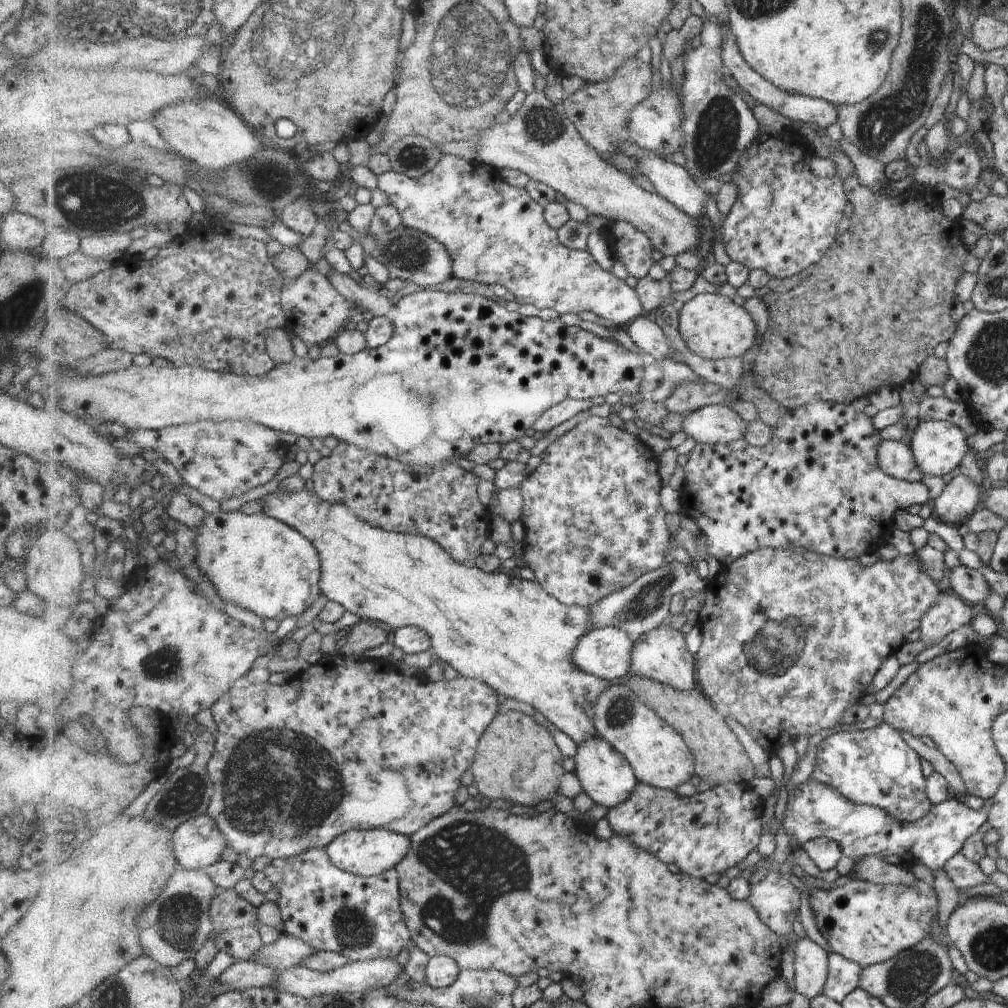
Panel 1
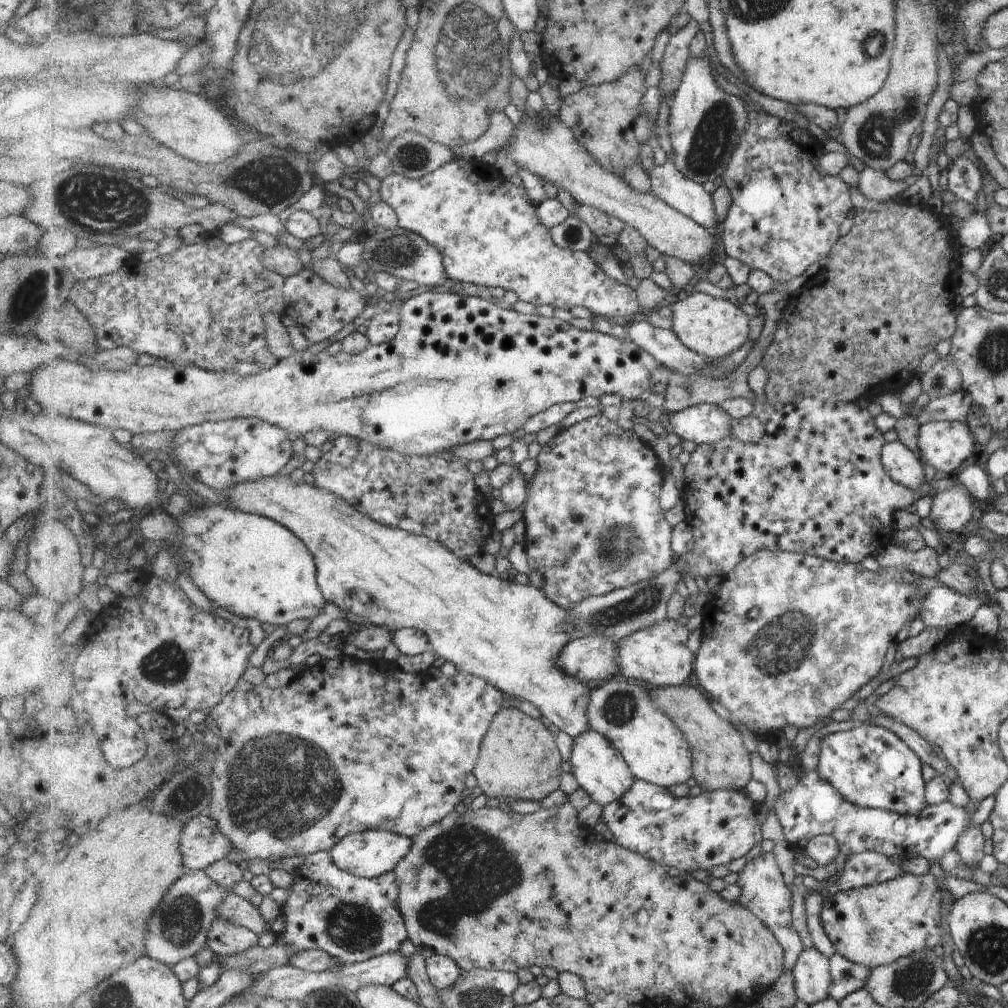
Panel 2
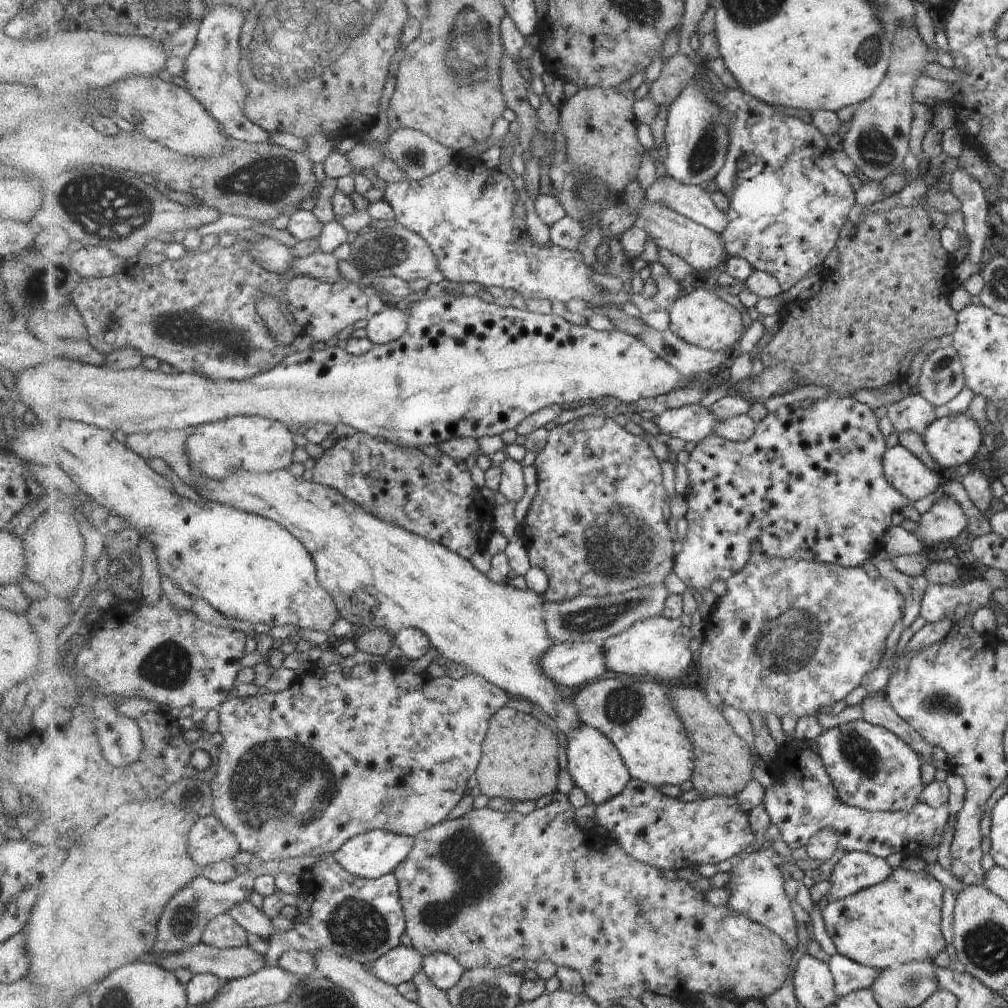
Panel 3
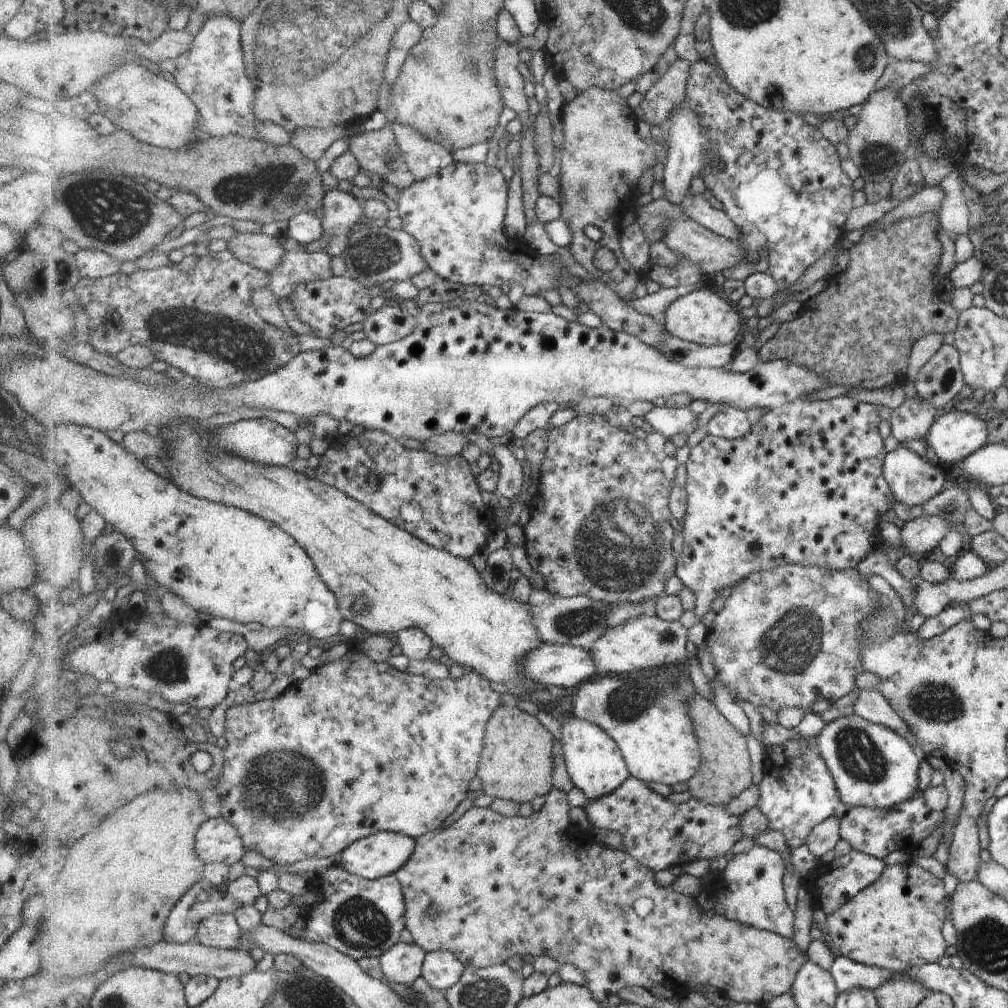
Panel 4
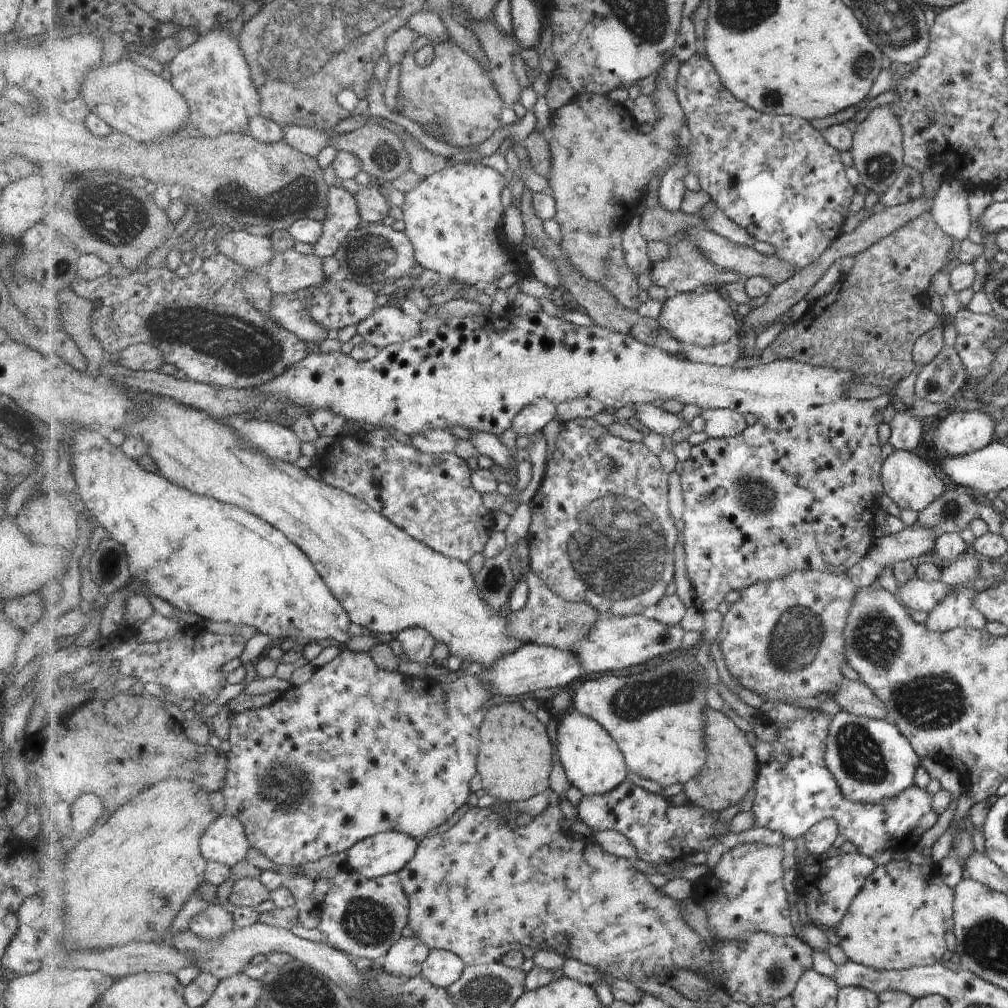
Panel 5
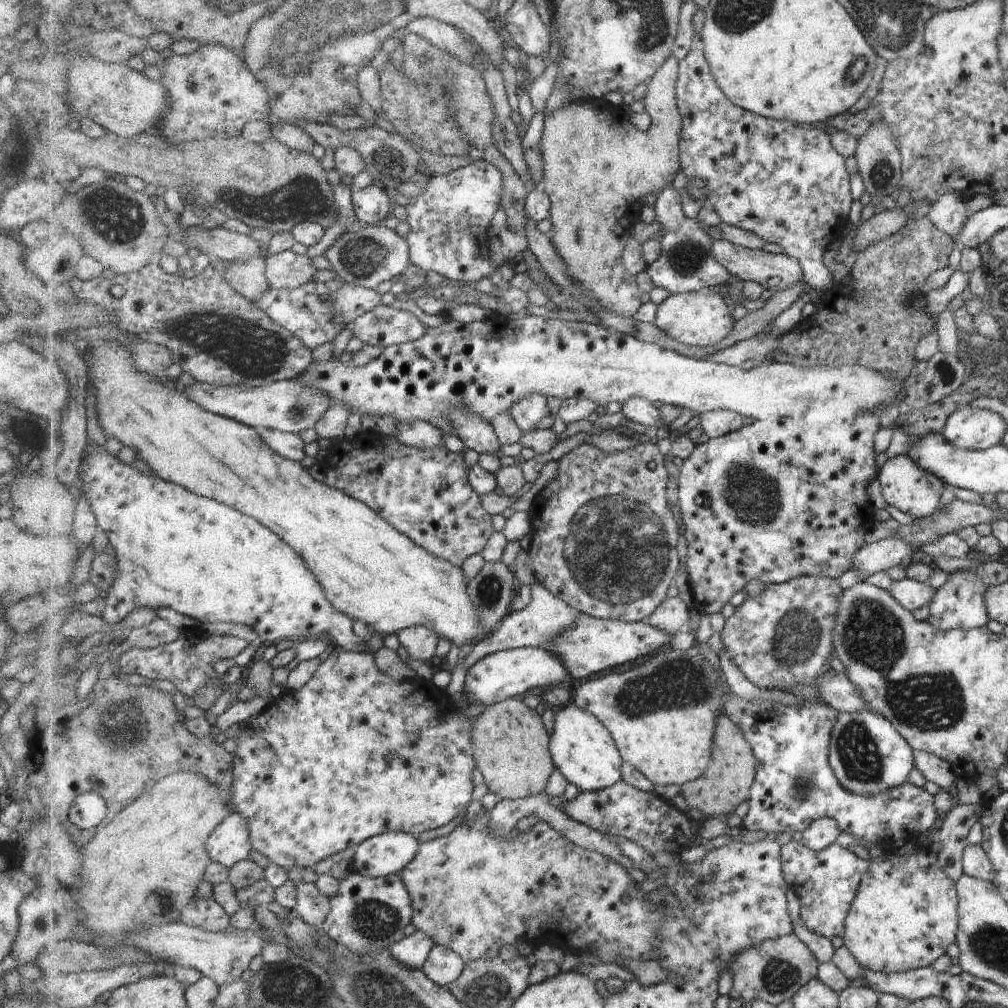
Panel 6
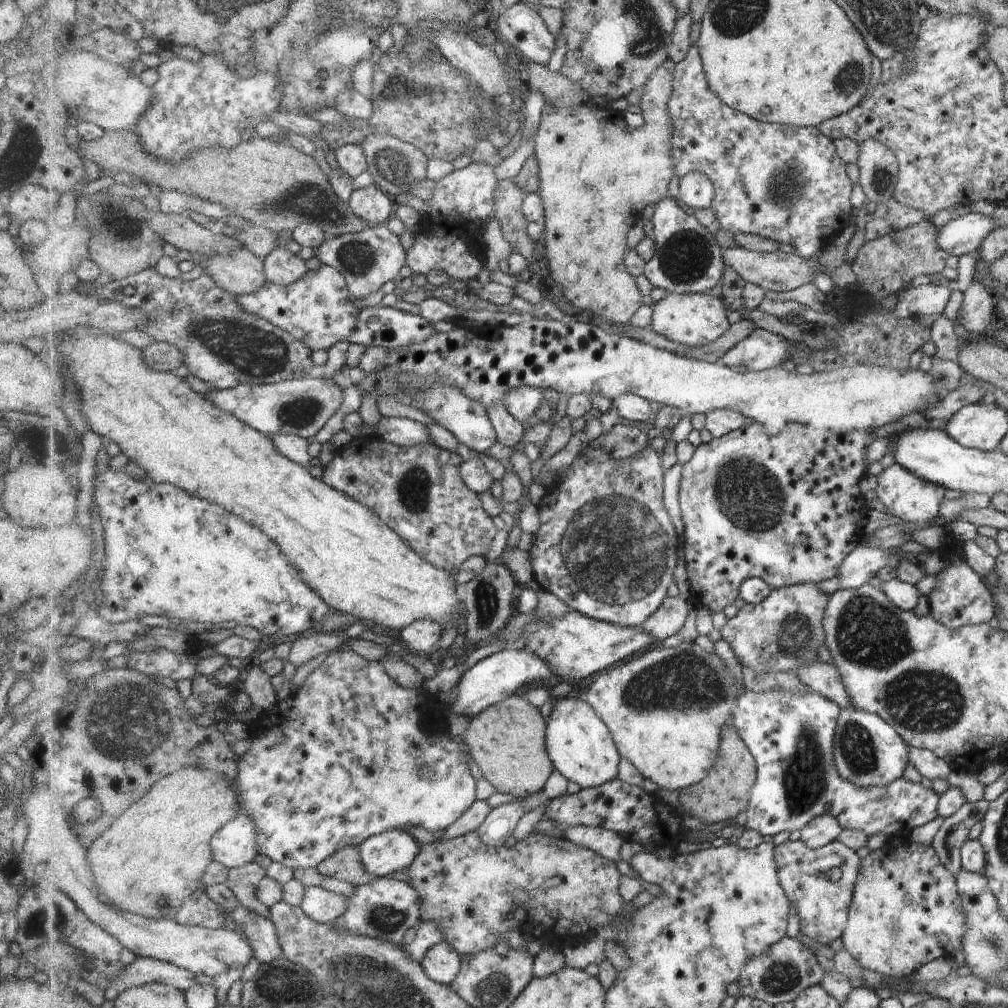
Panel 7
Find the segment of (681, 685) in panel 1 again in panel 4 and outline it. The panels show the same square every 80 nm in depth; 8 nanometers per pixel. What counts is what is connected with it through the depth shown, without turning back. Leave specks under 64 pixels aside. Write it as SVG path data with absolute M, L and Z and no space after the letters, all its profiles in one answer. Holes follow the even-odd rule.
M656 614L639 615L623 625L609 627L590 648L595 666L602 676L606 674L629 674L643 668L681 666L687 658L689 632L679 621L666 621Z

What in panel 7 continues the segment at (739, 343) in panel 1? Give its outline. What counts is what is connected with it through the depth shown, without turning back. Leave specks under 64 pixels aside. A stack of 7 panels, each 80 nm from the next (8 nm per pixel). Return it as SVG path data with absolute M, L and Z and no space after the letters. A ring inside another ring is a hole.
M669 293L654 305L654 324L652 330L674 342L703 347L723 337L732 326L727 318L727 308L723 300L709 294L676 294Z

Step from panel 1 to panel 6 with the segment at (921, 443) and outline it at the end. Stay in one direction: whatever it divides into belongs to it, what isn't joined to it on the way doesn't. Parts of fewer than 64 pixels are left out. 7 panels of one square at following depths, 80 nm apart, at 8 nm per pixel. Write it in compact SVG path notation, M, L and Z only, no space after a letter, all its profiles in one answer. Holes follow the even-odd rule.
M965 405L948 415L939 434L954 447L980 451L999 444L1005 431L1006 424L997 413L989 411L989 409L978 409L977 407Z

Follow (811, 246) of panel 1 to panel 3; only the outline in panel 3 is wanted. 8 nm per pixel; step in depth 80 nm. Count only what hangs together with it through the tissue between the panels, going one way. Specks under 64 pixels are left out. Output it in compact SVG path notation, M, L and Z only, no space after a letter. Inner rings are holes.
M703 70L697 76L708 91L710 100L734 117L726 163L713 180L718 190L730 198L726 212L729 224L722 234L728 253L748 260L757 271L767 271L779 281L783 291L789 290L809 275L809 270L822 266L829 252L836 247L837 232L853 206L853 190L849 188L846 176L835 167L831 156L833 151L814 124L806 124L803 119L787 115L741 88L727 87L723 92L717 92Z

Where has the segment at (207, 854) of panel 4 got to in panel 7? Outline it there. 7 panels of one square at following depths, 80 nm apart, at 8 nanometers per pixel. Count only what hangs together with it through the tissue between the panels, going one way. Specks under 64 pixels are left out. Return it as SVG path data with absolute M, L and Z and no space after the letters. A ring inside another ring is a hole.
M245 812L240 813L212 839L214 861L229 869L255 863L255 856L260 854L257 838L256 823Z

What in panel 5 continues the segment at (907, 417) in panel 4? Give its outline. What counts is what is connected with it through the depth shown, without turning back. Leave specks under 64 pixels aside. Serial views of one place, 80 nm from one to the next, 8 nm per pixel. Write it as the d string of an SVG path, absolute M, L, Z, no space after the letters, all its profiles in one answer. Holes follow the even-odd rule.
M908 409L896 412L888 422L890 433L888 443L894 451L909 451L915 453L919 440L924 437L921 430L921 419L912 417Z

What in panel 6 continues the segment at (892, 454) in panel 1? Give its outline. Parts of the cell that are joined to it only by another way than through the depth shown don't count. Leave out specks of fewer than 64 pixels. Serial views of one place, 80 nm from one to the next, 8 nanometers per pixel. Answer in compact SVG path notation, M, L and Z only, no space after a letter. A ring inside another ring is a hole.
M897 455L887 459L878 469L880 472L877 473L876 479L879 482L882 497L887 504L914 516L915 520L928 517L938 510L939 496L944 485L941 479L921 470L916 463L909 460L905 455Z

